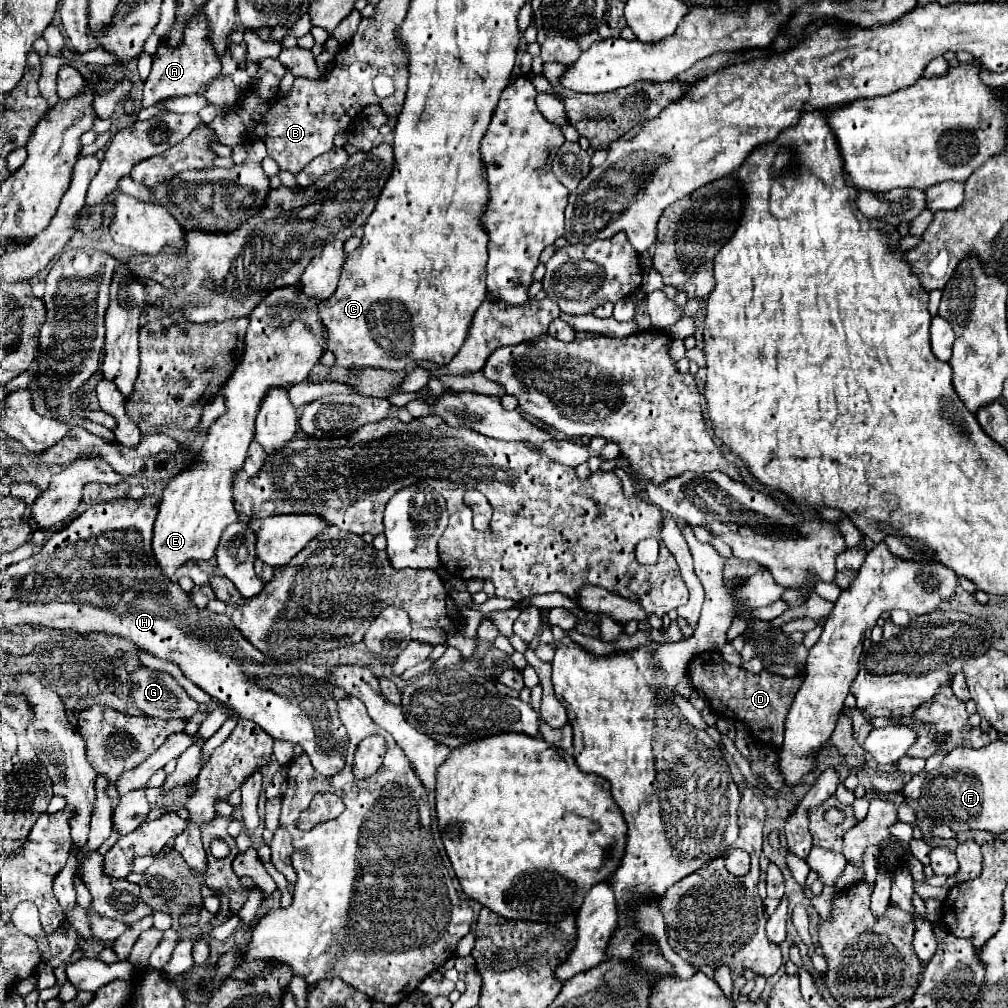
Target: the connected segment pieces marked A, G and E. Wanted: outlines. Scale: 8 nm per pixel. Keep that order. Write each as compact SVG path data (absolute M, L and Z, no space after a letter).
M199 10L191 24L185 28L185 36L181 46L177 48L167 48L163 44L159 44L159 50L153 56L153 68L151 74L143 86L143 108L161 104L169 98L177 98L177 96L191 96L197 94L203 86L211 84L221 72L221 64L217 60L217 54L213 50L213 46L209 44L209 26L205 20L203 10Z
M135 668L129 696L135 708L149 718L189 720L199 712L199 704L165 670Z
M285 286L285 288L279 288L279 290L271 292L269 296L265 296L259 302L259 306L251 312L249 330L245 336L243 358L237 364L235 372L231 374L231 378L225 386L227 412L209 428L207 442L201 448L201 454L197 458L199 462L193 464L189 470L181 472L179 476L175 476L163 490L163 498L161 498L155 528L153 528L153 556L155 556L157 566L163 570L163 574L167 578L171 578L175 574L175 570L181 568L183 564L187 564L189 560L197 560L197 562L211 560L215 556L215 548L219 544L223 530L229 524L239 522L239 514L233 508L231 482L233 482L235 472L243 468L247 448L255 436L255 414L259 410L263 396L271 388L287 388L287 386L307 380L309 370L319 362L319 358L325 350L325 326L319 318L319 310L317 310L319 304L321 304L319 300L307 298L299 286Z

